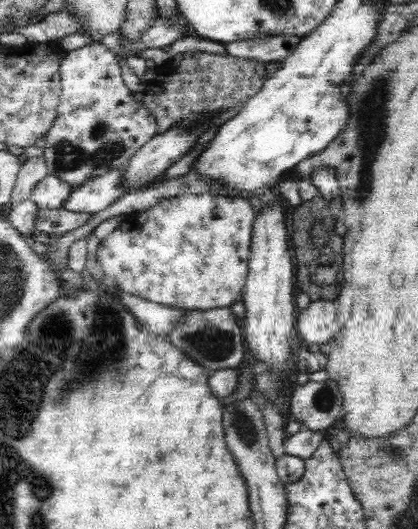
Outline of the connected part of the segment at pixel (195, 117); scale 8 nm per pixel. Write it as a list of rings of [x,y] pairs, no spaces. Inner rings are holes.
[[[207,52],[177,54],[156,66],[154,71],[155,79],[146,84],[142,103],[154,114],[157,122],[155,135],[171,128],[191,128],[193,137],[197,139],[211,128],[219,128],[237,116],[243,105],[271,78],[265,63]]]

